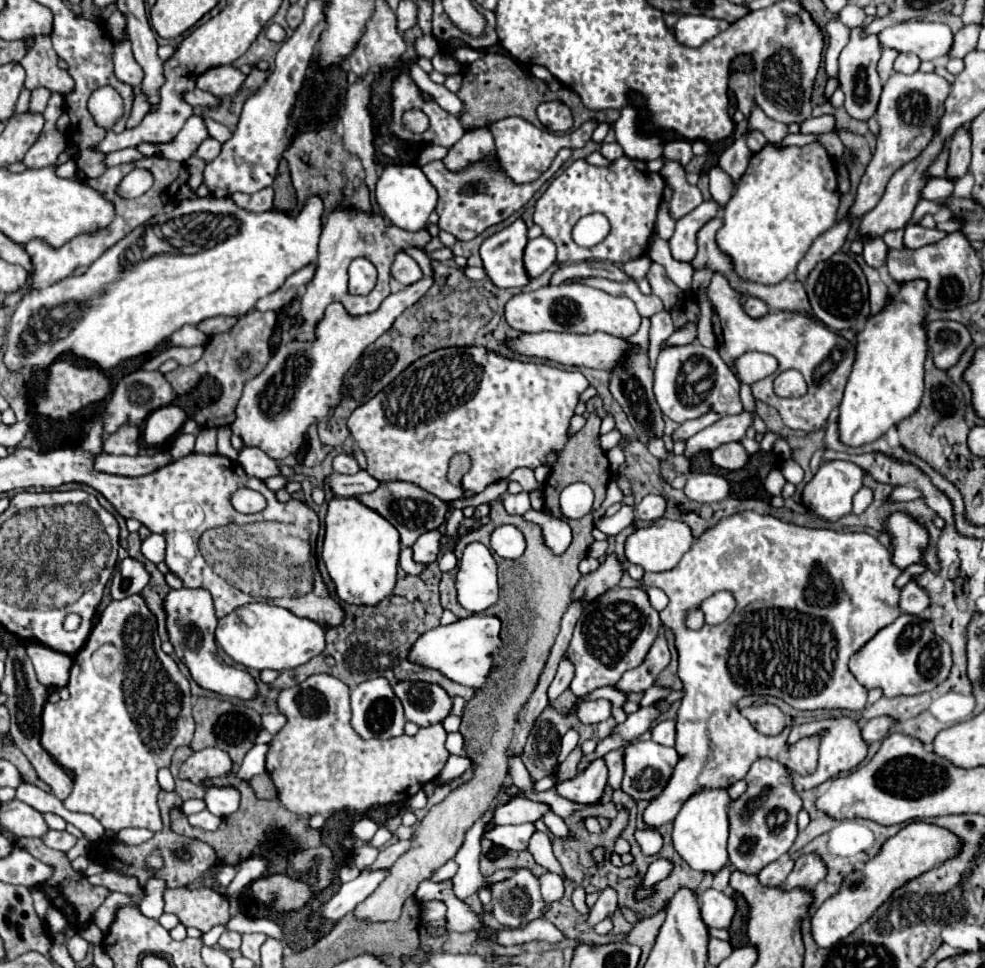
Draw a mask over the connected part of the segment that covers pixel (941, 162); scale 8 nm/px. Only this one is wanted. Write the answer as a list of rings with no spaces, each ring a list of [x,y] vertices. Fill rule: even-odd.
[[[943,151],[943,155],[939,155],[939,159],[935,159],[929,175],[931,177],[943,177],[945,173],[947,173],[947,151]]]

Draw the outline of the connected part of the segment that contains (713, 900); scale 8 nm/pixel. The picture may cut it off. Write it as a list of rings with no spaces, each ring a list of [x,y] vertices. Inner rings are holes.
[[[707,889],[699,895],[701,919],[707,927],[727,929],[735,915],[735,901],[717,889]]]

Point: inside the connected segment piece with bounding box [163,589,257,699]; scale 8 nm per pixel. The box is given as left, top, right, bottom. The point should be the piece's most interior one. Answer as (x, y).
(191, 621)

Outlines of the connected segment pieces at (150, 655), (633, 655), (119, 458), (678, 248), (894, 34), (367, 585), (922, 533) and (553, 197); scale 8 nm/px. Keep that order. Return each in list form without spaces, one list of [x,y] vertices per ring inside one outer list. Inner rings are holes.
[[[131,595],[131,597],[125,597],[121,601],[111,601],[107,605],[107,609],[103,611],[99,623],[93,627],[87,643],[83,645],[83,649],[75,655],[75,661],[71,667],[71,679],[69,679],[69,685],[67,685],[71,697],[69,701],[59,701],[59,703],[47,703],[45,709],[43,709],[43,715],[41,715],[41,721],[43,721],[43,729],[41,729],[41,745],[43,749],[61,765],[65,767],[71,777],[73,777],[73,791],[71,795],[63,801],[63,805],[69,809],[69,811],[75,811],[75,813],[89,813],[93,815],[107,831],[121,831],[125,827],[145,827],[145,829],[151,829],[151,831],[159,831],[161,827],[161,815],[159,815],[159,807],[157,807],[157,793],[159,793],[159,783],[157,783],[157,771],[159,767],[169,767],[171,763],[171,755],[177,747],[181,745],[189,745],[191,743],[191,737],[193,737],[193,731],[195,731],[195,725],[193,725],[193,717],[191,717],[191,689],[189,689],[189,681],[187,677],[179,671],[177,663],[165,655],[161,651],[161,639],[157,635],[157,625],[155,625],[155,617],[149,613],[145,601],[139,597],[139,595]],[[103,643],[113,643],[117,645],[119,649],[125,651],[125,657],[127,657],[127,663],[125,663],[125,669],[123,671],[117,671],[109,677],[103,677],[99,673],[93,671],[93,665],[91,665],[91,653],[95,649],[99,649]]]
[[[613,587],[587,603],[565,651],[565,657],[575,667],[575,675],[569,685],[571,693],[575,697],[581,697],[599,687],[615,685],[625,671],[635,669],[643,663],[653,641],[657,639],[659,627],[659,613],[651,607],[649,597],[637,587]]]
[[[159,451],[153,457],[127,457],[127,455],[107,455],[99,453],[93,459],[93,469],[109,475],[123,475],[123,477],[141,477],[153,473],[157,467],[165,467],[169,463],[167,451]]]
[[[703,201],[699,207],[695,207],[691,213],[683,215],[677,221],[675,233],[669,239],[669,249],[671,249],[673,259],[683,261],[683,263],[691,263],[695,259],[695,253],[697,253],[695,235],[699,227],[703,227],[709,219],[717,217],[717,213],[719,213],[717,201]]]
[[[907,21],[903,25],[891,25],[879,35],[881,47],[895,51],[911,51],[921,61],[935,61],[947,57],[953,43],[953,33],[943,23],[933,21]]]
[[[351,497],[333,499],[329,503],[325,517],[323,561],[331,581],[335,583],[335,595],[339,601],[375,607],[389,597],[397,579],[399,551],[399,533],[379,513],[363,507]]]
[[[893,513],[887,521],[889,533],[893,537],[893,563],[905,569],[923,559],[923,549],[927,547],[927,529],[917,523],[915,517],[905,513]]]
[[[623,155],[611,161],[609,167],[595,167],[587,165],[583,159],[577,159],[557,179],[553,179],[545,193],[537,199],[533,221],[543,229],[543,235],[555,243],[559,263],[611,261],[623,265],[647,255],[649,237],[655,233],[663,189],[665,179],[659,173],[651,173],[645,161],[629,159]],[[589,213],[607,215],[611,221],[611,235],[591,249],[583,249],[575,245],[571,229],[581,217]]]

